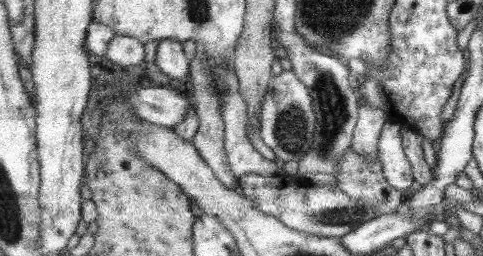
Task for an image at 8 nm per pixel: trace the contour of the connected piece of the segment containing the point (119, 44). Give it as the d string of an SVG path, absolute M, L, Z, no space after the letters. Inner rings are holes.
M116 34L108 45L105 57L118 67L140 65L145 62L146 47L136 37Z

